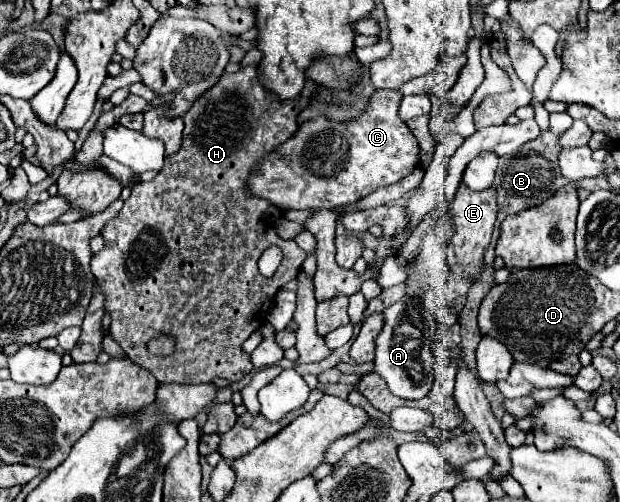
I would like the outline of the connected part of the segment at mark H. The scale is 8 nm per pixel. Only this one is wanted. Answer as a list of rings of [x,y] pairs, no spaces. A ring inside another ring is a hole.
[[[247,65],[247,67],[241,67],[239,71],[235,73],[225,73],[217,85],[213,85],[213,89],[207,89],[199,101],[195,101],[189,109],[189,113],[185,113],[185,129],[183,129],[183,143],[181,143],[181,149],[169,157],[165,157],[165,167],[159,171],[159,175],[149,181],[149,183],[137,183],[131,187],[131,197],[125,201],[123,209],[119,211],[119,215],[111,221],[107,221],[107,225],[103,227],[101,235],[105,239],[105,247],[93,255],[91,259],[91,271],[97,279],[97,285],[103,287],[105,291],[105,309],[111,313],[111,335],[113,339],[119,341],[121,349],[125,351],[127,357],[131,357],[137,365],[149,369],[153,373],[153,377],[163,385],[163,383],[209,383],[211,379],[229,379],[229,381],[239,381],[243,379],[243,375],[251,373],[253,369],[253,363],[251,363],[251,357],[241,349],[241,343],[251,335],[255,333],[267,319],[269,311],[271,311],[271,305],[275,301],[275,295],[277,291],[281,289],[281,285],[289,283],[291,279],[297,277],[299,269],[301,269],[301,263],[305,261],[307,253],[293,241],[293,239],[283,239],[275,233],[267,233],[269,229],[269,223],[267,223],[267,209],[271,207],[269,201],[261,201],[259,197],[253,197],[247,189],[245,189],[245,181],[249,181],[249,173],[253,173],[253,167],[257,167],[261,163],[261,157],[269,155],[277,145],[285,143],[297,129],[297,115],[305,109],[305,105],[309,103],[309,97],[315,93],[317,89],[317,83],[313,79],[307,79],[301,95],[295,99],[295,101],[281,101],[275,93],[269,93],[267,89],[263,89],[261,85],[261,79],[259,79],[259,71],[257,71],[257,65]],[[271,245],[277,245],[281,251],[283,251],[283,261],[277,269],[277,275],[273,277],[263,277],[257,269],[257,261],[259,257],[263,255],[263,251]],[[159,333],[169,333],[175,337],[177,345],[175,345],[175,353],[171,357],[157,357],[157,355],[151,355],[145,347],[145,343],[149,339],[153,339],[155,335]]]

